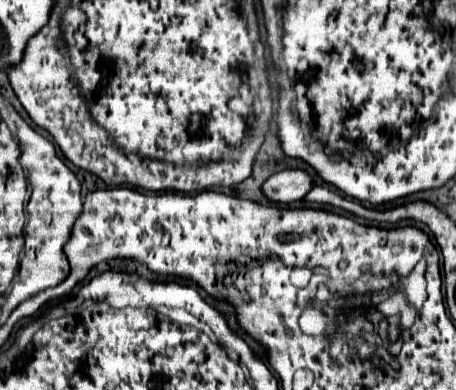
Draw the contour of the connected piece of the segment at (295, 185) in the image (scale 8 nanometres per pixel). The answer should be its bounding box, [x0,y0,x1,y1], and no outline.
[264,170,312,202]

